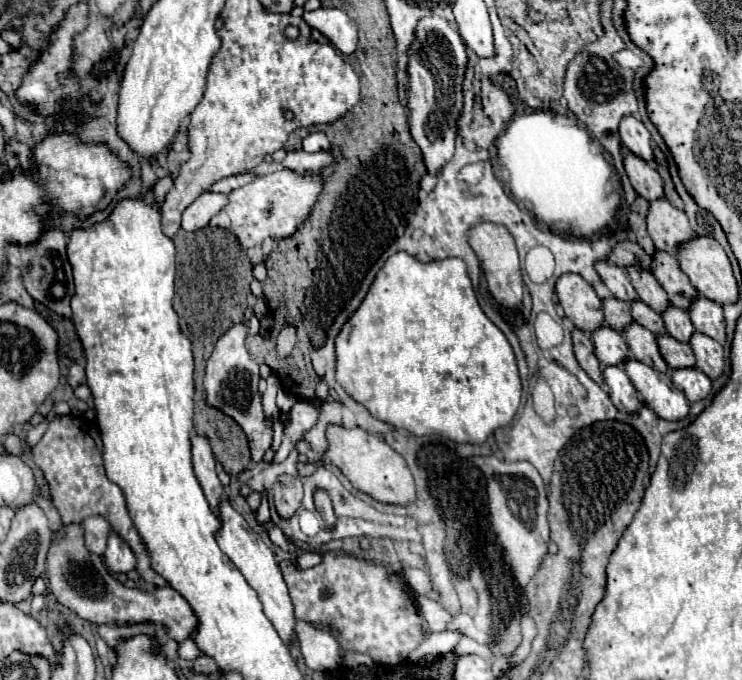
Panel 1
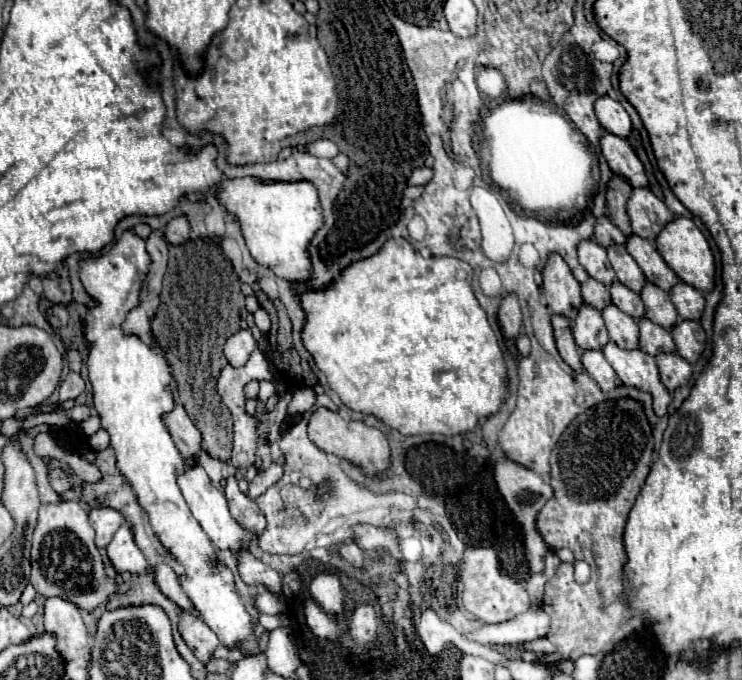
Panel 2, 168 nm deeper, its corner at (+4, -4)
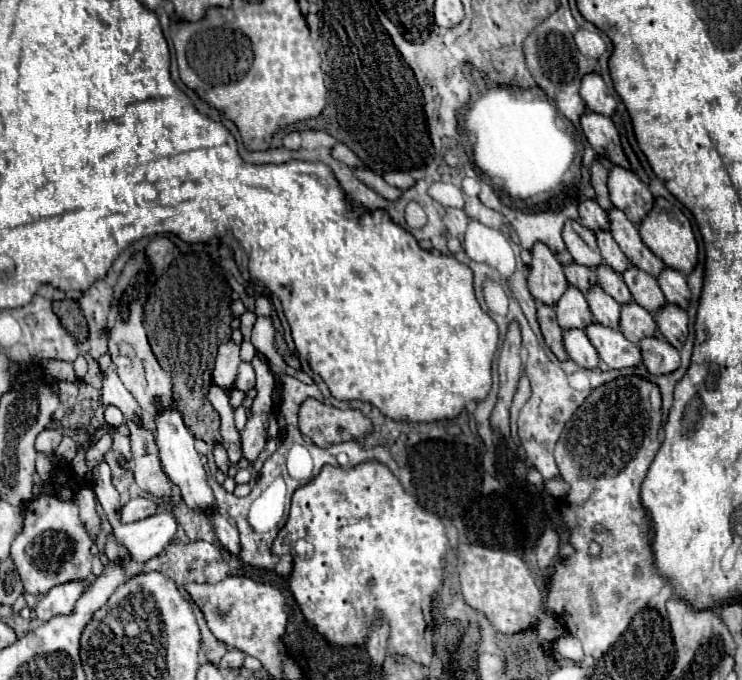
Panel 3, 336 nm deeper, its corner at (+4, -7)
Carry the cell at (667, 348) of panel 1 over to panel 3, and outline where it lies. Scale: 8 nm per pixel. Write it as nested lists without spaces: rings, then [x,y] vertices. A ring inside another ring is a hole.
[[[628,303],[628,307],[622,307],[620,331],[628,341],[640,343],[642,339],[656,335],[656,319],[638,303]]]

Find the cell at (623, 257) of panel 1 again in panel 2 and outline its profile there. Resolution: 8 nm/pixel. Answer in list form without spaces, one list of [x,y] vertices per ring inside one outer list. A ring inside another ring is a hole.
[[[598,218],[594,224],[594,240],[600,246],[610,246],[610,244],[626,244],[626,236],[606,218]]]

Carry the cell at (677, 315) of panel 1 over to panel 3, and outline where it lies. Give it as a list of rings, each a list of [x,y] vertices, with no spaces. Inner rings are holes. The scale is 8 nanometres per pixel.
[[[630,265],[628,271],[622,275],[622,279],[626,281],[634,301],[640,307],[644,307],[648,313],[656,315],[666,305],[666,299],[664,299],[664,293],[662,293],[658,281],[652,275],[648,275],[646,271]]]

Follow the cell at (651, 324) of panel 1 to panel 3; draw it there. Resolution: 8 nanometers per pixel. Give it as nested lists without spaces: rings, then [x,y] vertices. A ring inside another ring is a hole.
[[[600,265],[596,269],[596,275],[598,275],[598,285],[608,293],[612,295],[620,305],[628,305],[632,303],[632,295],[622,279],[622,275],[616,275],[608,265]]]

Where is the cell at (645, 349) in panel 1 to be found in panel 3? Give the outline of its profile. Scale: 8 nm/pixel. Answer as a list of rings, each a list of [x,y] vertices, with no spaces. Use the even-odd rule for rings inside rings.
[[[596,285],[586,293],[586,299],[588,299],[590,311],[592,311],[596,323],[600,323],[604,327],[610,327],[614,331],[620,329],[620,311],[622,311],[622,307],[608,293],[600,291],[600,287]]]

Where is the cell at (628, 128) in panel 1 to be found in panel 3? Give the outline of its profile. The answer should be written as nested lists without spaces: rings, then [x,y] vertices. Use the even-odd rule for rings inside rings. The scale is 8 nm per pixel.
[[[592,73],[582,79],[580,95],[592,113],[600,113],[604,117],[612,117],[616,113],[616,99],[608,93],[606,83],[602,81],[600,75]]]

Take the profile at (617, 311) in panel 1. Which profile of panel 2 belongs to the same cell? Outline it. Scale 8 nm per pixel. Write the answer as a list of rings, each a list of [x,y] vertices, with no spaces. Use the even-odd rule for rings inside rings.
[[[590,276],[580,284],[580,288],[582,288],[584,302],[594,306],[596,310],[602,310],[604,306],[608,306],[612,302],[610,294],[608,294],[608,288],[604,284],[600,284],[598,280],[592,280]]]

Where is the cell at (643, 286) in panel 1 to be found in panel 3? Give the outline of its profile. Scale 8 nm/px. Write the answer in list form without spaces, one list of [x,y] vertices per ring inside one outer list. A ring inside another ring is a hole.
[[[600,231],[596,233],[596,239],[598,239],[598,247],[600,247],[600,253],[602,253],[602,259],[606,265],[610,265],[616,273],[624,273],[628,267],[630,267],[630,261],[628,257],[622,253],[622,249],[618,247],[618,243],[614,241],[614,237],[610,235],[610,231]]]

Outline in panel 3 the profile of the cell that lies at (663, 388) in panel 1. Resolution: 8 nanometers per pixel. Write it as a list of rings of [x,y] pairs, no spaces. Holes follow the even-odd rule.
[[[594,323],[586,327],[586,335],[596,347],[600,359],[610,369],[628,369],[628,367],[636,367],[638,363],[642,363],[640,347],[624,339],[620,331],[612,331],[610,327]]]

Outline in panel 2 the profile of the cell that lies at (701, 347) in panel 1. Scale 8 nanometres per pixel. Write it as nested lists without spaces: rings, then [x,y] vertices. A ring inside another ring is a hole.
[[[680,320],[672,328],[672,338],[674,338],[678,354],[684,360],[688,360],[690,364],[694,364],[698,360],[698,356],[704,350],[704,342],[706,342],[706,334],[704,334],[702,326],[694,320]]]

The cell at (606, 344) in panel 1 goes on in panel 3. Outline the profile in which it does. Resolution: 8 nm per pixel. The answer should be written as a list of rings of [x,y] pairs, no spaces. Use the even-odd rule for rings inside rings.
[[[572,285],[568,287],[568,291],[562,295],[560,303],[556,305],[556,315],[558,315],[558,325],[564,331],[586,329],[588,325],[594,323],[586,297],[582,295],[582,291],[578,291]]]

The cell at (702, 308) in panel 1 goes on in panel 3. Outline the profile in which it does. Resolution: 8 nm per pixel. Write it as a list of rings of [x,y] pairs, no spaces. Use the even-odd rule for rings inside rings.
[[[664,269],[658,277],[658,285],[668,303],[678,305],[682,309],[690,307],[690,289],[686,283],[686,275],[674,269]]]

